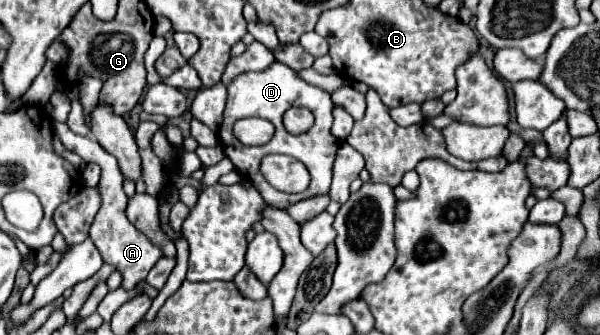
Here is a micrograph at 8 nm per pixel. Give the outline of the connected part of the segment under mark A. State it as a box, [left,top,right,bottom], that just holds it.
[52,121,164,289]

